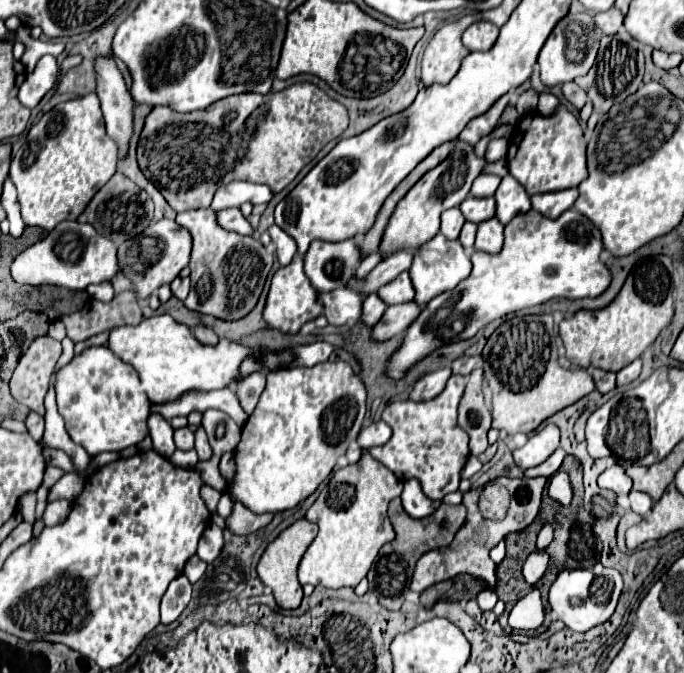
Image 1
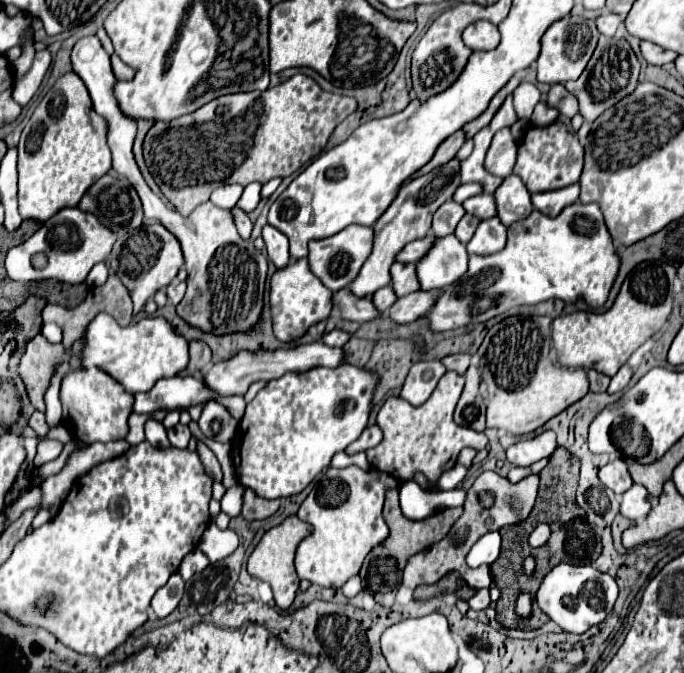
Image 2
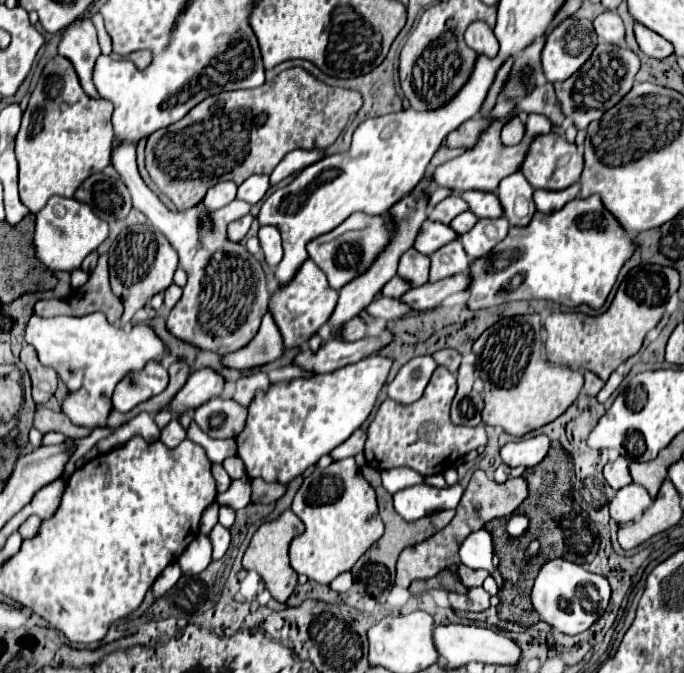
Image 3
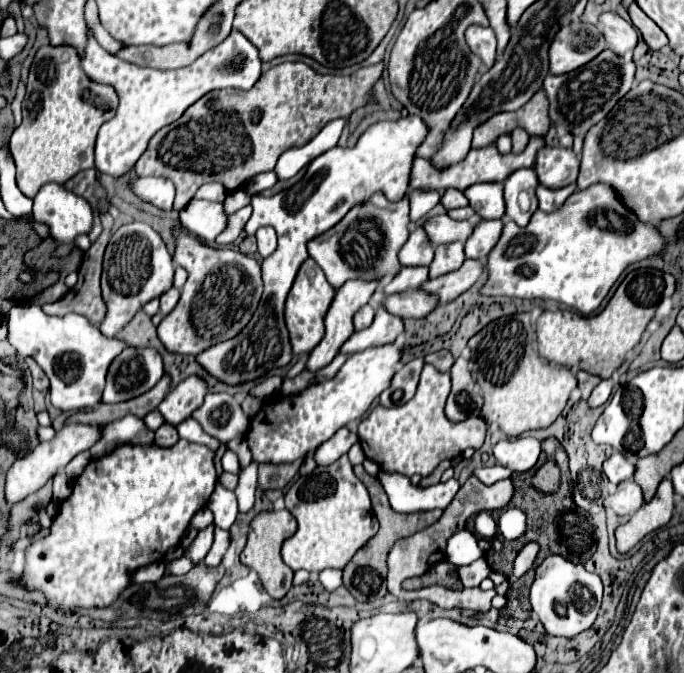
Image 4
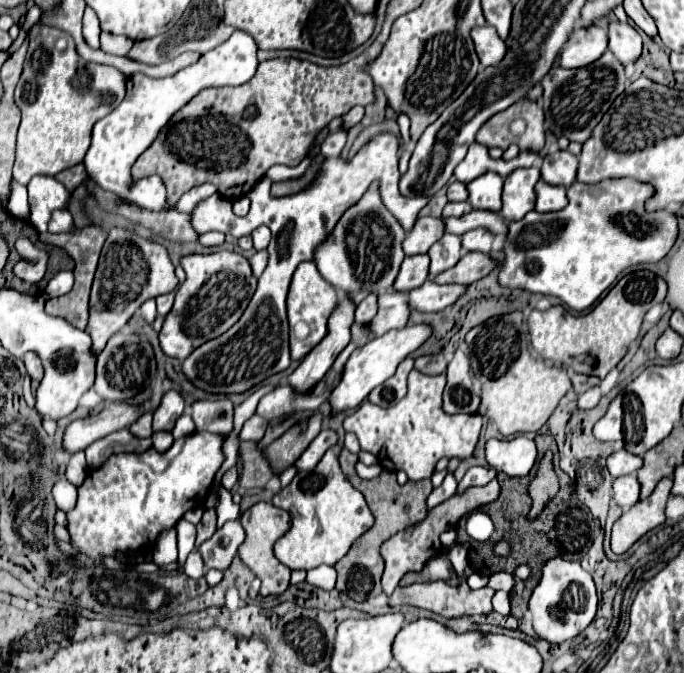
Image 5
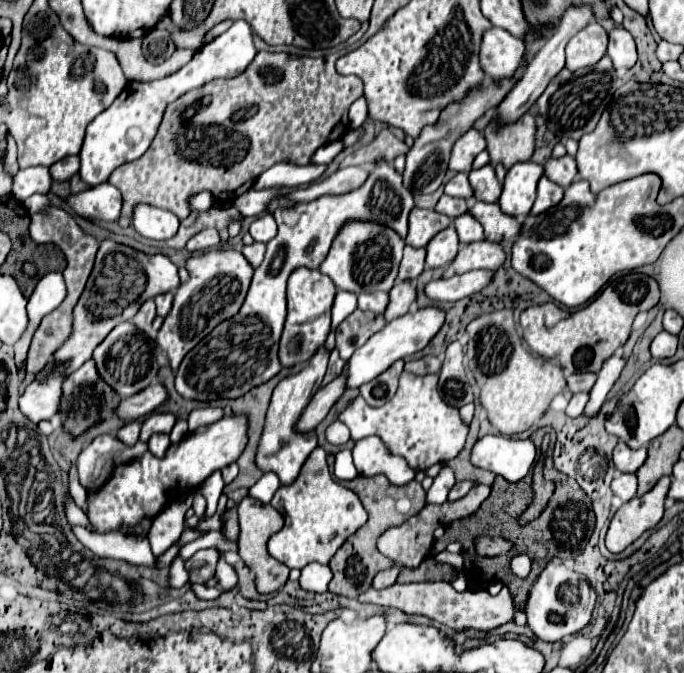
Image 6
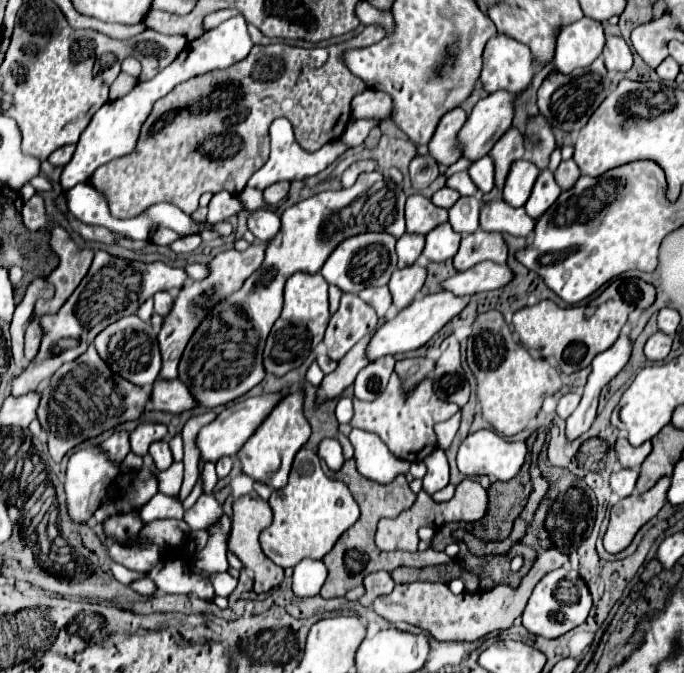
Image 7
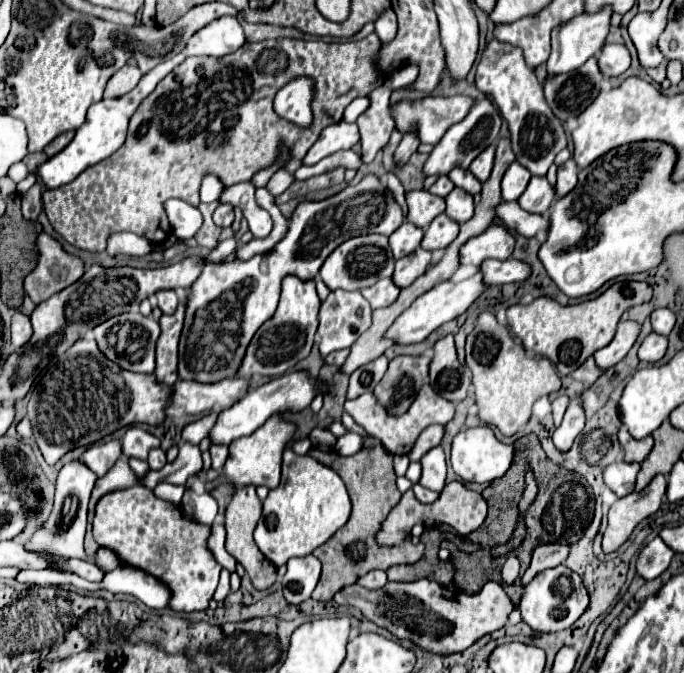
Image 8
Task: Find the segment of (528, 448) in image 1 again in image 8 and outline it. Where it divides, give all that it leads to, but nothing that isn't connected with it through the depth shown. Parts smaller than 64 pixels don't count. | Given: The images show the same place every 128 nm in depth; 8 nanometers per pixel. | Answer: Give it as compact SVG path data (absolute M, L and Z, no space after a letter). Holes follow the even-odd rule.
M478 426L478 428L466 428L462 430L454 442L452 442L452 470L460 476L464 482L492 482L496 478L502 478L514 460L514 446L502 444L490 426Z

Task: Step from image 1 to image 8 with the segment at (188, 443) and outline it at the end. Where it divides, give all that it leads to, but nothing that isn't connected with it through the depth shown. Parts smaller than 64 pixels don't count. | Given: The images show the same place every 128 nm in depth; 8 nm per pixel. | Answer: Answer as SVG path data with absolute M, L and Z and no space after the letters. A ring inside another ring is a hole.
M152 448L148 456L148 464L152 470L160 470L166 464L166 452L162 448Z

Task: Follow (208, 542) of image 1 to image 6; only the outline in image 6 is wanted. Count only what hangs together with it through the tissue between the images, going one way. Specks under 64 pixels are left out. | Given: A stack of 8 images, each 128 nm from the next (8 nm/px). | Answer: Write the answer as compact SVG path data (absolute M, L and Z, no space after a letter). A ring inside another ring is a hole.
M228 520L220 532L224 534L224 538L226 538L226 540L230 540L230 542L236 542L236 540L238 540L238 534L240 534L238 520ZM220 554L220 560L218 560L218 568L216 568L216 578L220 580L220 588L222 590L228 590L236 584L236 572L234 568L226 562L224 554Z

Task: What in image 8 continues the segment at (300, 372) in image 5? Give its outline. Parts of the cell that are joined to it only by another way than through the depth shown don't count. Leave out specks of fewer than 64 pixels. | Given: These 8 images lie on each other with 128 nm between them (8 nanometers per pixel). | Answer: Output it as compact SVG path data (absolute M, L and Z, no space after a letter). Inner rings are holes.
M274 414L264 426L260 426L254 434L246 438L238 438L230 444L230 456L224 464L224 476L234 484L234 486L266 486L274 488L280 482L280 472L282 472L282 454L286 446L294 440L296 434L296 424L286 420L282 414Z

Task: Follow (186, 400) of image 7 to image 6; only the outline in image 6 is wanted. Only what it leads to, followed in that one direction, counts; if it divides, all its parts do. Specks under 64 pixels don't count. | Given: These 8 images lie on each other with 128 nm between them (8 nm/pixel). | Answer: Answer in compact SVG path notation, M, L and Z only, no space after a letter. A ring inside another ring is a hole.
M162 384L148 386L148 388L144 388L142 392L130 396L130 398L120 400L120 402L116 404L114 414L116 414L120 420L132 422L132 420L138 420L138 418L154 412L164 400L166 400L166 388L164 388Z

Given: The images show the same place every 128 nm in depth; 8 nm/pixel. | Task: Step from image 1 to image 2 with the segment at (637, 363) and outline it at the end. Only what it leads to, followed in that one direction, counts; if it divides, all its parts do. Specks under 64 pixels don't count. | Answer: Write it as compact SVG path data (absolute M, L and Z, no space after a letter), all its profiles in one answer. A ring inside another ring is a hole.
M624 364L624 366L618 370L618 374L614 374L614 376L612 376L612 382L610 382L608 392L610 392L610 394L614 394L614 392L624 390L624 388L628 386L630 378L632 378L632 368L630 368L628 364Z

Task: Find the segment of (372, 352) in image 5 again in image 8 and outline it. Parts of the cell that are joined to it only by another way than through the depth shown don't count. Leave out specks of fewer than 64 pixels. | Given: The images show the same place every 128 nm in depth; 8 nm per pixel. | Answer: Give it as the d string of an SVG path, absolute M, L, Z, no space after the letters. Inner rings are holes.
M474 274L472 278L462 280L462 282L452 282L452 280L440 282L432 290L428 290L426 294L422 294L420 298L416 298L412 302L412 306L408 310L404 310L402 316L398 316L396 322L386 330L384 338L392 340L394 344L404 344L404 346L418 344L418 342L426 340L442 324L446 324L446 322L458 318L460 314L464 314L468 310L468 306L482 294L482 290L484 290L482 274Z

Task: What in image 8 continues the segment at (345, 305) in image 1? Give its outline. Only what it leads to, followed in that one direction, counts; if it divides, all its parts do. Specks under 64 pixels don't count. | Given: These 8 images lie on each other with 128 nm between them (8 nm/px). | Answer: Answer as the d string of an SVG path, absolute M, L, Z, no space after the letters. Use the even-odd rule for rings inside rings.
M508 258L508 260L486 260L480 266L480 272L484 276L486 286L502 286L510 282L522 282L530 276L530 266Z

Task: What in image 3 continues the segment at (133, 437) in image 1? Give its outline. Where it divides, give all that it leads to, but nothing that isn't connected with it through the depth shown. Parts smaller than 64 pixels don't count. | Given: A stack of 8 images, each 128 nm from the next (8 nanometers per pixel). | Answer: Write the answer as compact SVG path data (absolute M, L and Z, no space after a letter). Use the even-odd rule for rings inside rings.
M80 388L76 392L68 392L68 396L62 402L62 412L82 428L106 428L108 416L114 410L112 398L100 392L92 392L86 388Z

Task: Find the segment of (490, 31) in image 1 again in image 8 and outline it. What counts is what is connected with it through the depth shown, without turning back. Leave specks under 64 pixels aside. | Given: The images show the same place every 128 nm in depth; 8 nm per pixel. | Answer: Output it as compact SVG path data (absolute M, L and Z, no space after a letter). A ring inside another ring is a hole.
M498 40L488 42L476 70L476 88L494 100L502 118L508 122L516 160L532 174L546 176L556 154L566 148L566 132L562 124L558 124L558 118L554 118L552 110L546 106L542 86L538 84L534 70L526 66L524 52L518 50L518 46Z

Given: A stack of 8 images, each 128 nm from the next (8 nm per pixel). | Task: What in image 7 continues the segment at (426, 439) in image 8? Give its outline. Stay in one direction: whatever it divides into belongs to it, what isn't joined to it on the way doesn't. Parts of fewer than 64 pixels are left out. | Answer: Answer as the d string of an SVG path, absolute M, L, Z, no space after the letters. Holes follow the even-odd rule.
M458 412L456 416L452 416L448 422L444 422L444 424L438 424L438 426L436 426L438 446L440 446L442 450L446 450L446 448L452 444L454 436L456 436L456 432L458 432L458 428L460 428L460 420L462 420L462 412Z

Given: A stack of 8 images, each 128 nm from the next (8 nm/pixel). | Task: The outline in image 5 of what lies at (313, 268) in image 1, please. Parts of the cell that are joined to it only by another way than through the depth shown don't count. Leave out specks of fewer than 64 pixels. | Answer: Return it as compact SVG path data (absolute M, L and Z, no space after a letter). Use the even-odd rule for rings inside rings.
M376 182L362 200L338 220L332 234L314 250L314 264L322 278L332 284L338 294L360 294L390 288L404 260L404 236L406 232L402 224L386 210L380 198L380 184Z

